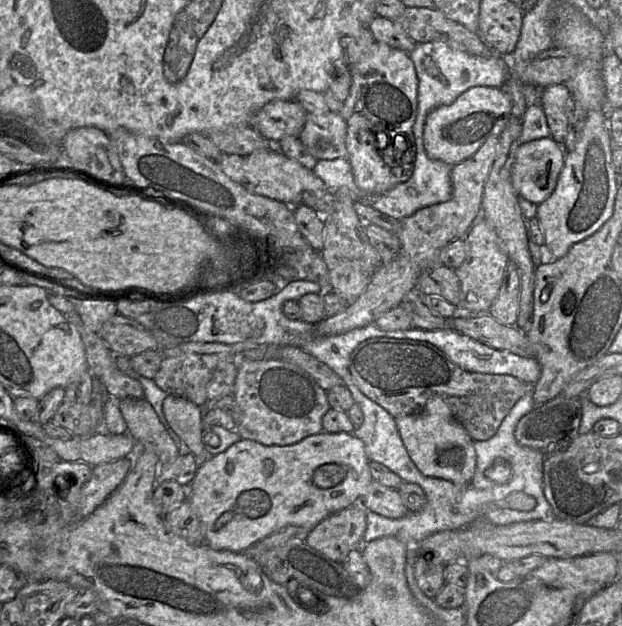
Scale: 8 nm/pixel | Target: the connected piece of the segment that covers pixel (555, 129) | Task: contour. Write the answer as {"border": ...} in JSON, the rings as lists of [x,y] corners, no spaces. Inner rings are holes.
{"border":[[[564,83],[541,88],[540,105],[546,116],[551,138],[563,144],[568,131],[567,102],[570,92]]]}

